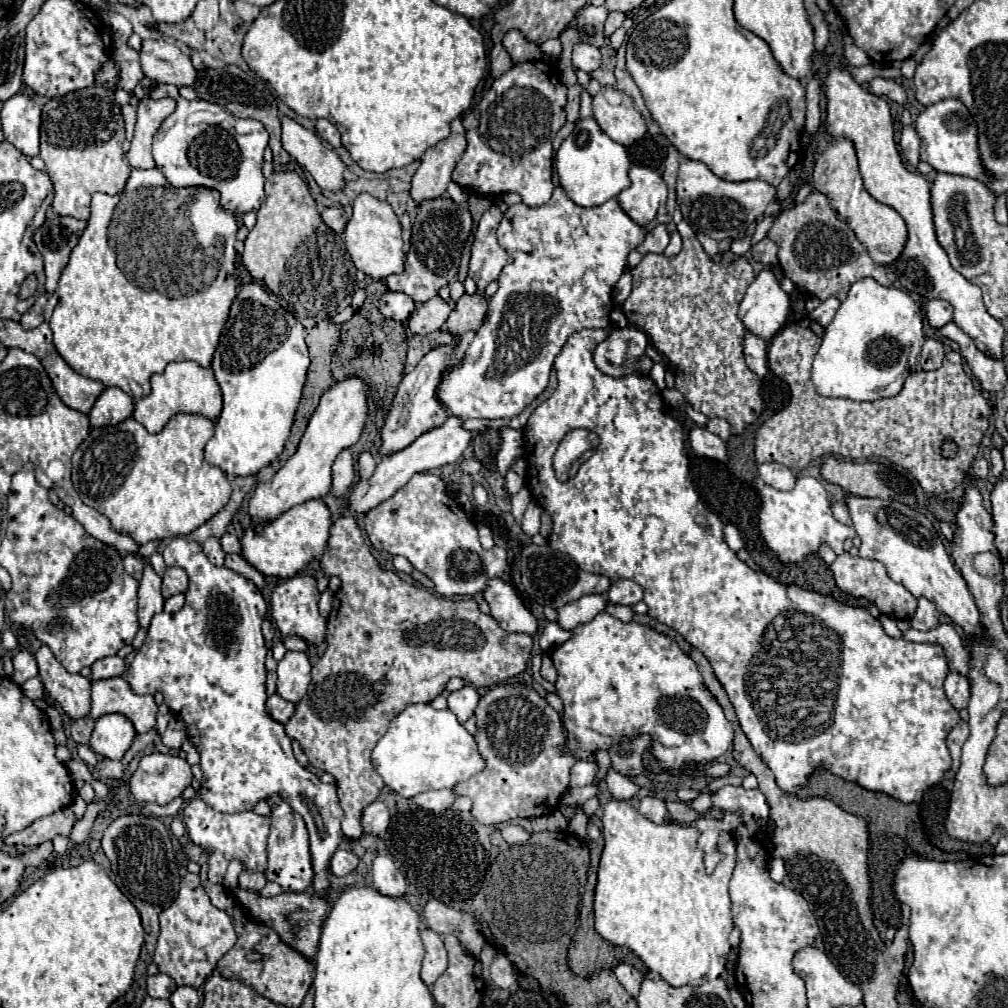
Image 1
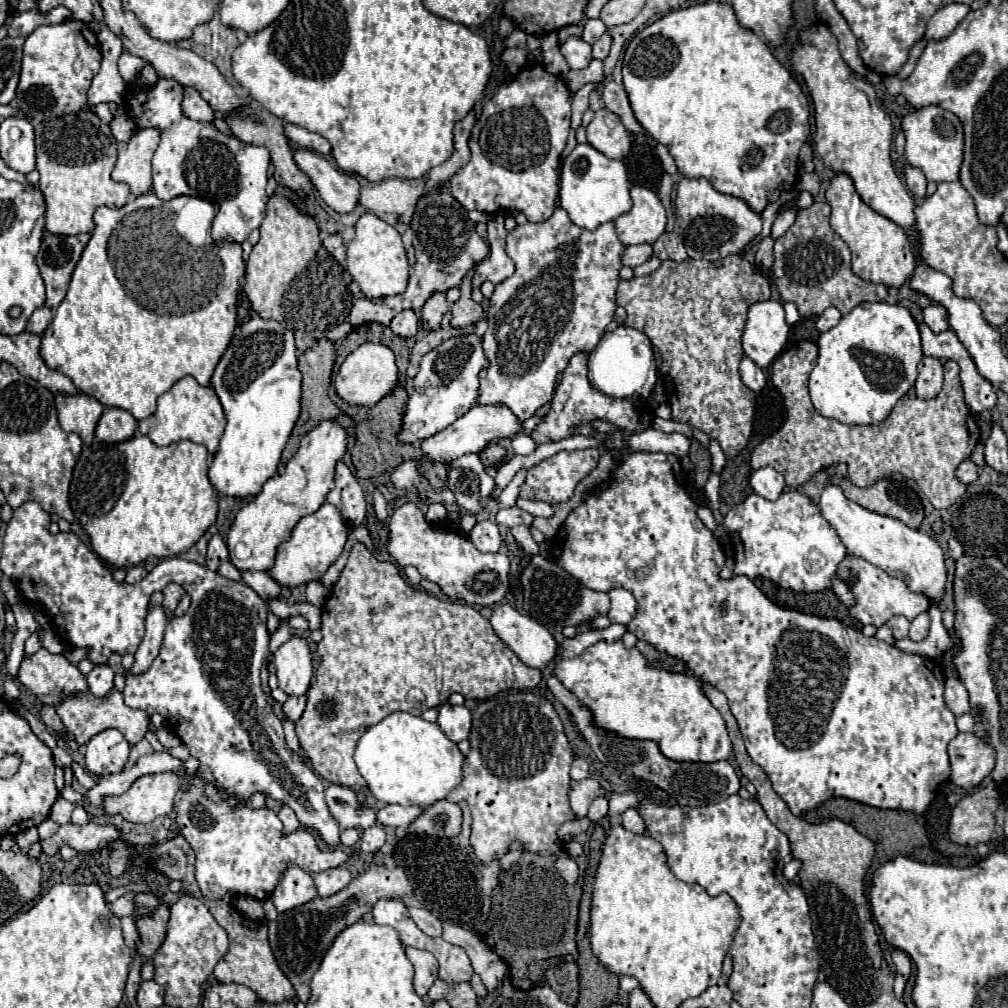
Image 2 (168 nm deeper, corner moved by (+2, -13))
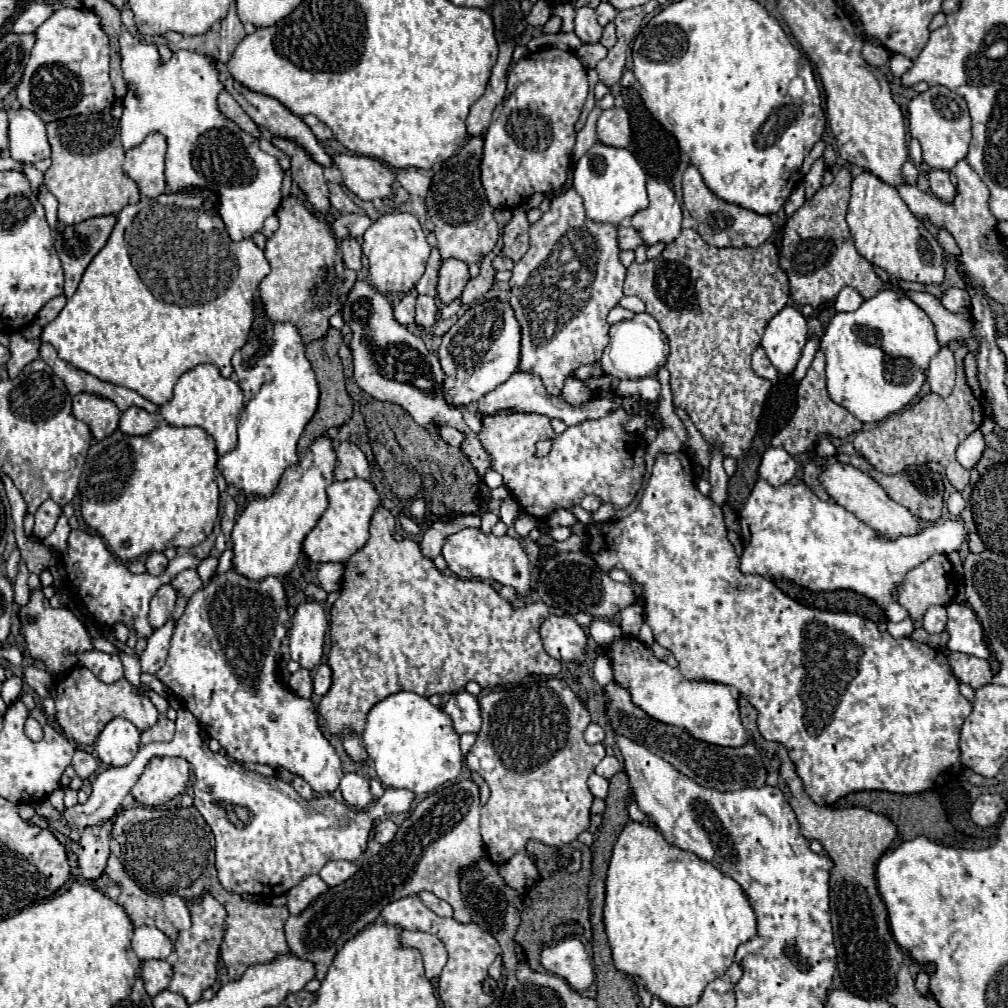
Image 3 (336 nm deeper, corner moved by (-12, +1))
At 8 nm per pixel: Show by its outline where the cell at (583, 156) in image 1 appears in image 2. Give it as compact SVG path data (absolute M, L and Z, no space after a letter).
M578 144L564 160L560 172L560 206L568 212L570 220L586 230L596 230L604 222L612 222L626 214L632 206L630 182L626 168L620 160L610 160L590 144Z

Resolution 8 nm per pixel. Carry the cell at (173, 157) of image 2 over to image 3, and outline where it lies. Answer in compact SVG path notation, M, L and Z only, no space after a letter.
M122 30L120 36L120 54L122 54L122 70L124 80L128 84L128 94L124 96L124 112L120 118L120 138L124 150L134 148L148 136L148 132L164 134L168 142L166 154L166 184L172 192L186 186L202 186L220 192L220 216L226 224L226 232L234 242L250 238L254 232L260 232L264 220L276 214L282 200L282 176L278 160L260 150L258 140L246 134L238 124L220 114L216 106L216 96L224 88L218 80L218 70L214 68L208 56L202 56L194 50L176 50L166 64L160 64L156 44L146 44L132 36L128 30Z

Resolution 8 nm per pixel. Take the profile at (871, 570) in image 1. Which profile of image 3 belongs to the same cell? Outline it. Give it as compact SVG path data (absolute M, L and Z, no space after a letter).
M936 554L906 574L906 578L896 586L894 600L910 612L912 620L920 620L930 606L950 604L954 594L956 580L952 564L944 554Z

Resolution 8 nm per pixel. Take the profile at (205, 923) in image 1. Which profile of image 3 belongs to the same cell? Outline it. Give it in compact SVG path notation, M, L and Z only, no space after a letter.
M204 894L202 898L188 902L188 910L192 916L192 928L186 930L184 934L180 932L174 942L174 960L172 960L174 976L168 990L182 994L188 1004L194 1004L202 998L202 992L206 988L212 988L216 982L218 952L220 952L220 944L226 932L228 914L226 914L226 908L212 894Z

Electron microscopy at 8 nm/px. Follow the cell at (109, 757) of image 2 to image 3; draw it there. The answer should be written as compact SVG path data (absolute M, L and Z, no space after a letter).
M114 718L100 732L94 750L98 758L108 766L128 764L140 746L140 730L126 718Z

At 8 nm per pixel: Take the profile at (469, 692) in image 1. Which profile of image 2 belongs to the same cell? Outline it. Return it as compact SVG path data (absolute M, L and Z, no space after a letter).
M444 702L438 708L438 726L452 742L466 740L470 734L470 724L472 724L472 714L466 706L452 706Z

